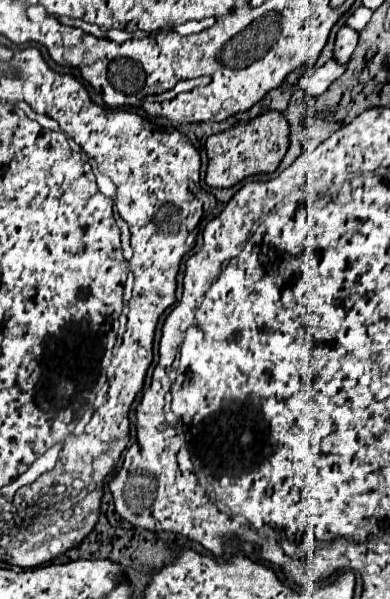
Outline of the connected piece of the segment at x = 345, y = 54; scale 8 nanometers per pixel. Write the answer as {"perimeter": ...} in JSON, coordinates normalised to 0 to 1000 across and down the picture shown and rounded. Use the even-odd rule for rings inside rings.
{"perimeter":[[[879,43],[864,57],[864,67],[859,67],[859,97],[879,107],[895,104],[900,90],[915,80],[915,70],[921,70],[921,53],[905,50],[900,43]]]}

